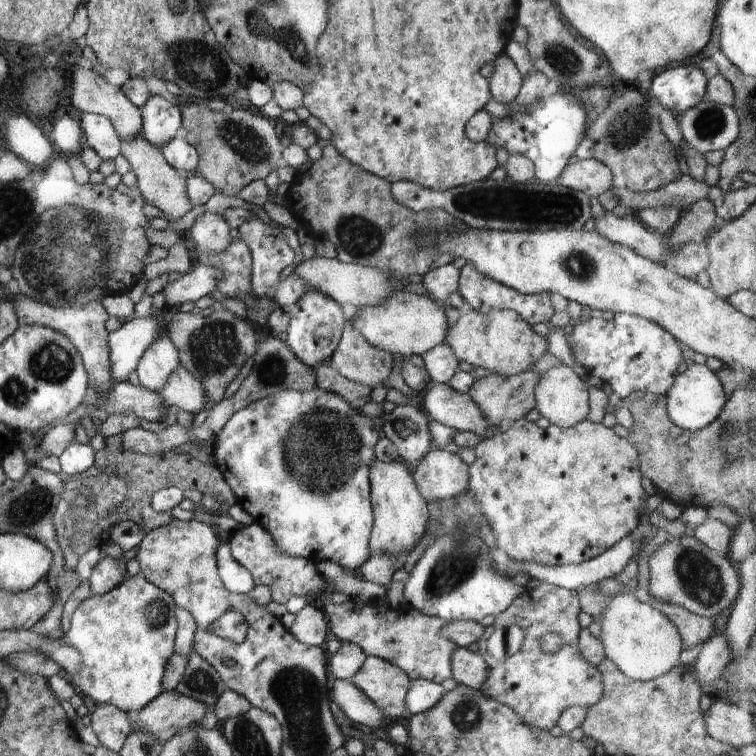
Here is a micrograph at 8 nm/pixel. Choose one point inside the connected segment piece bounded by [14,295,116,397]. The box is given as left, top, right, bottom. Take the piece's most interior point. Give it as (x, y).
(84, 326)

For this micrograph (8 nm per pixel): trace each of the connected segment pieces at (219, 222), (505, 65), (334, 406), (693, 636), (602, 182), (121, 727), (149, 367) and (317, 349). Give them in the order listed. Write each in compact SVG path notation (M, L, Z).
M206 213L197 217L190 230L198 252L220 254L233 240L227 220L219 214Z
M504 52L496 57L494 71L488 80L491 98L505 105L509 105L518 96L523 83L520 71Z
M318 387L306 392L300 392L296 389L284 389L251 402L246 408L235 412L231 416L231 419L216 435L212 455L213 464L222 472L224 480L235 494L236 504L252 516L254 523L260 524L270 533L272 540L280 551L291 557L305 558L314 562L332 561L350 573L357 573L370 557L369 542L373 527L373 510L369 468L372 461L376 459L373 448L379 439L378 432L374 429L374 420L367 417L358 408L353 409L341 395Z
M651 598L651 604L676 625L684 649L704 644L711 637L713 619L691 613L680 605L661 602L660 599Z
M594 158L570 162L559 176L558 184L583 192L588 197L614 188L612 171Z
M98 705L92 713L92 730L100 744L119 753L131 733L132 715L120 710L116 705Z
M168 334L166 337L160 337L144 351L136 367L139 384L153 391L162 390L169 376L180 365L178 351Z
M309 290L287 311L290 313L290 323L283 337L296 358L312 368L320 362L326 362L327 358L331 358L338 348L343 328L347 323L342 315L341 305L318 291Z

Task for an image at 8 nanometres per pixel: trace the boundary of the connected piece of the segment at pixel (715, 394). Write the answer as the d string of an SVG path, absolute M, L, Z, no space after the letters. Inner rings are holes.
M690 362L681 374L675 376L675 381L666 394L667 411L671 422L681 429L697 431L714 422L723 406L726 395L718 375L705 364Z

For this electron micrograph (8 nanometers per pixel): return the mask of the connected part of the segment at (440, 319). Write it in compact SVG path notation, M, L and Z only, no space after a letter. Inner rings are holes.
M404 289L396 291L384 304L378 307L360 307L352 319L354 329L358 329L367 341L376 348L384 349L390 354L402 354L410 358L414 354L423 355L437 344L444 343L448 332L448 319L440 302L430 299L424 293L412 293Z

